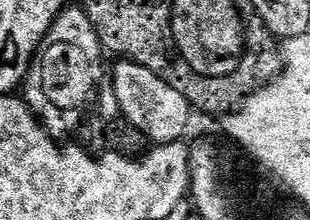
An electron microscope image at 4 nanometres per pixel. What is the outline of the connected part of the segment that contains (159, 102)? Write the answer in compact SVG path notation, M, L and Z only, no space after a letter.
M130 60L117 61L114 70L114 94L122 110L121 115L147 136L155 145L173 144L181 141L189 124L192 109L178 90L173 90L147 67Z

